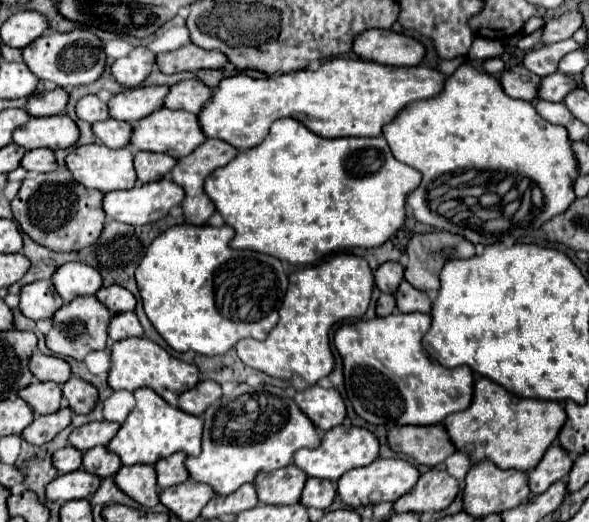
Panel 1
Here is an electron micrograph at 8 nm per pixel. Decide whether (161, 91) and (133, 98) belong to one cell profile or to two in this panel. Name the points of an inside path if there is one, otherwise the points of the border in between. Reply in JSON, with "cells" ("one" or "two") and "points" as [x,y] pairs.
{"cells":"one","points":[[146,94]]}

